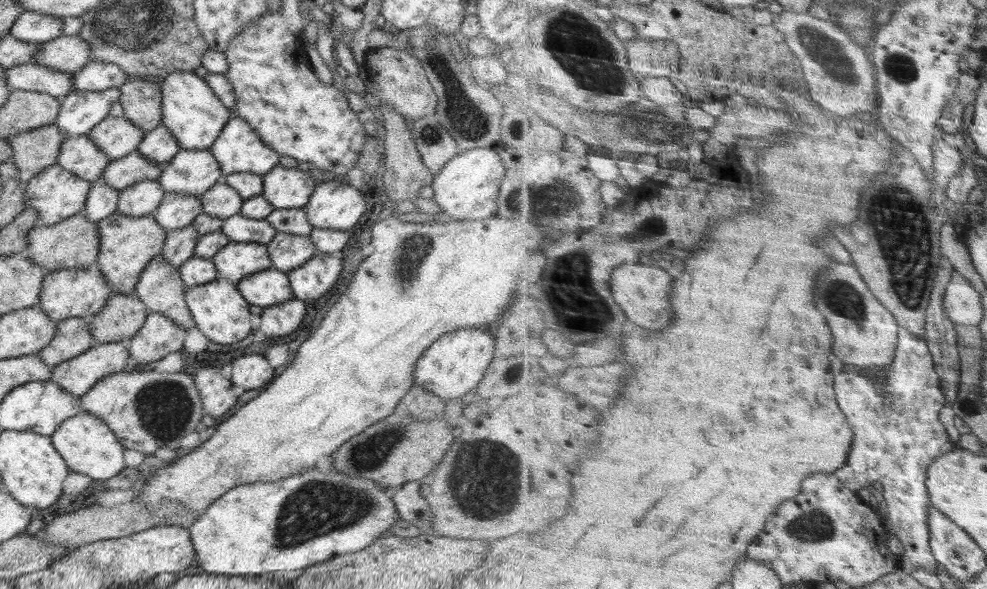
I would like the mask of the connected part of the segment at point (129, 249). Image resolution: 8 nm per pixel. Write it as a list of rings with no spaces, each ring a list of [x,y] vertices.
[[[117,210],[96,224],[100,240],[96,265],[106,284],[116,294],[136,297],[136,283],[150,260],[161,254],[166,230],[152,216],[124,216]]]

